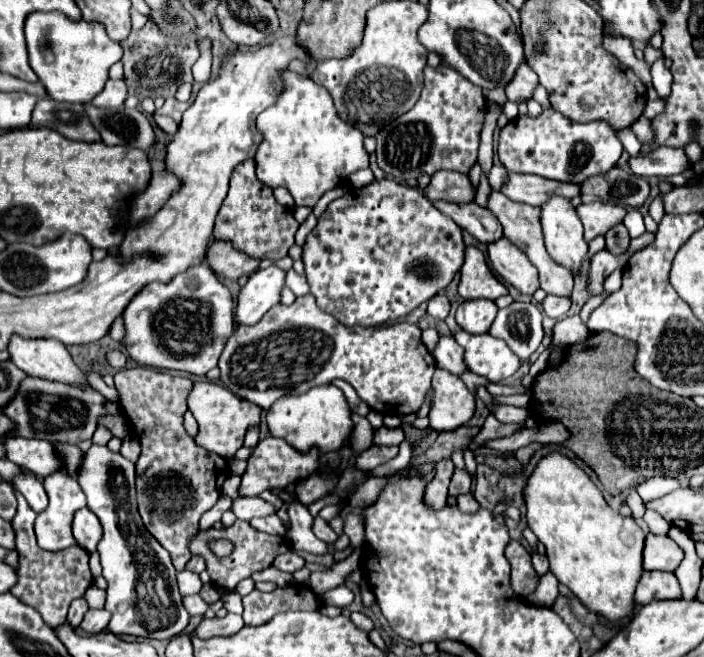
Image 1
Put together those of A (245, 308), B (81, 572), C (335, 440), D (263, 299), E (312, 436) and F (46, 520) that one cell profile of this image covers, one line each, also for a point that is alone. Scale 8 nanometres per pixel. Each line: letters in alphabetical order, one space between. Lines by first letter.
A D
B
C E
F

